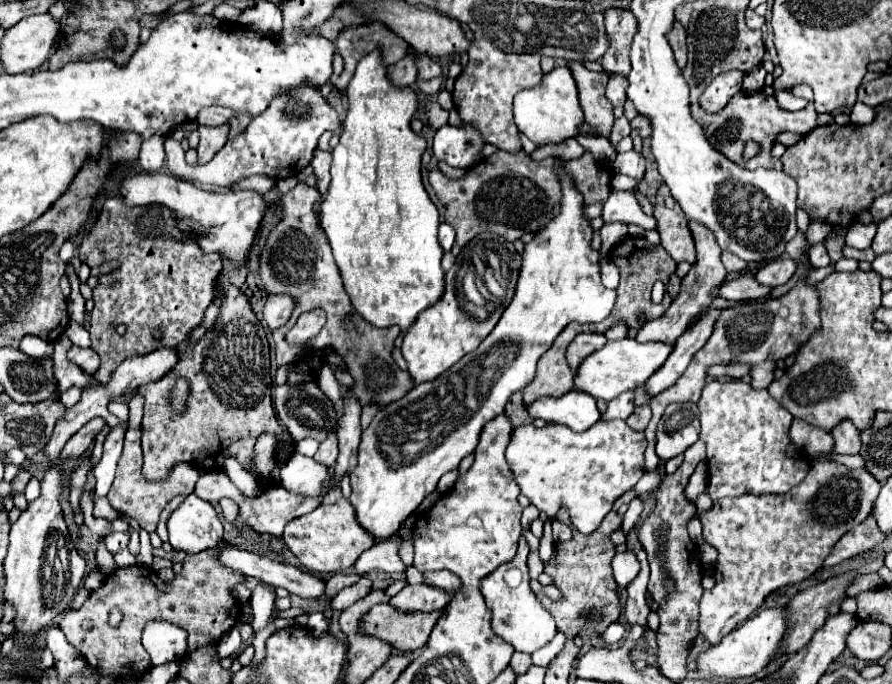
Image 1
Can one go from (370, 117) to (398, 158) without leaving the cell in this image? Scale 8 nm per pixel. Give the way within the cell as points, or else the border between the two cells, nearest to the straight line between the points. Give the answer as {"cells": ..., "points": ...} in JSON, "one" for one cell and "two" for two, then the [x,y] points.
{"cells":"one","points":[[392,132]]}

